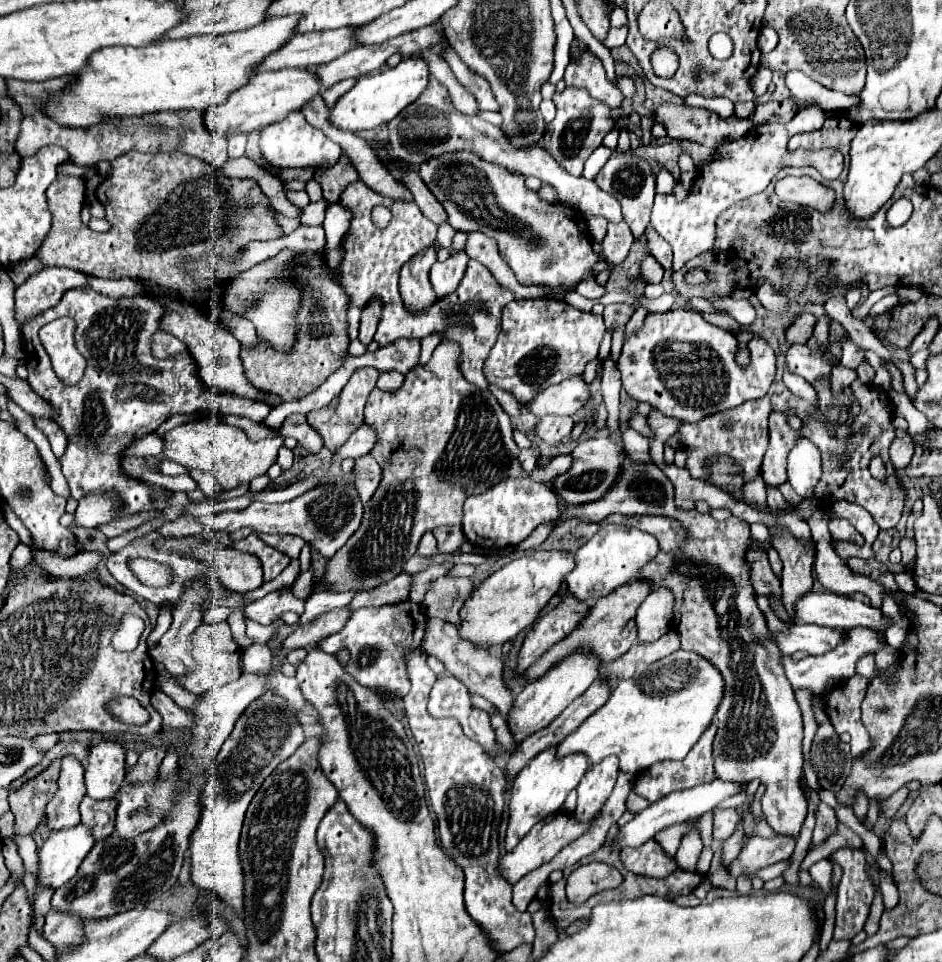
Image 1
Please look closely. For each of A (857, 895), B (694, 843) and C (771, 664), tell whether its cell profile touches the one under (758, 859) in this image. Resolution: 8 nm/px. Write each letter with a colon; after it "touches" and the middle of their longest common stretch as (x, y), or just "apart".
A: apart
B: apart
C: touches (786, 835)

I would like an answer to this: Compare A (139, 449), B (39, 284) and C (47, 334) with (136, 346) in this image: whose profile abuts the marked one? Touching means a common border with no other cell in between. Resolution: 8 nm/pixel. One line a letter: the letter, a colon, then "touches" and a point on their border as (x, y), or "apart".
A: touches (133, 439)
B: touches (53, 306)
C: touches (75, 346)

